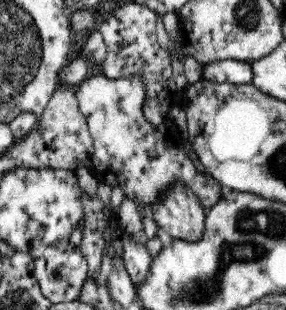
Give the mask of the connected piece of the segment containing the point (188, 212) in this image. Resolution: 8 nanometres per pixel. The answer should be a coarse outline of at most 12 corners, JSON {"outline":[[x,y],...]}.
{"outline":[[182,181],[149,205],[173,240],[199,241],[206,209]]}

